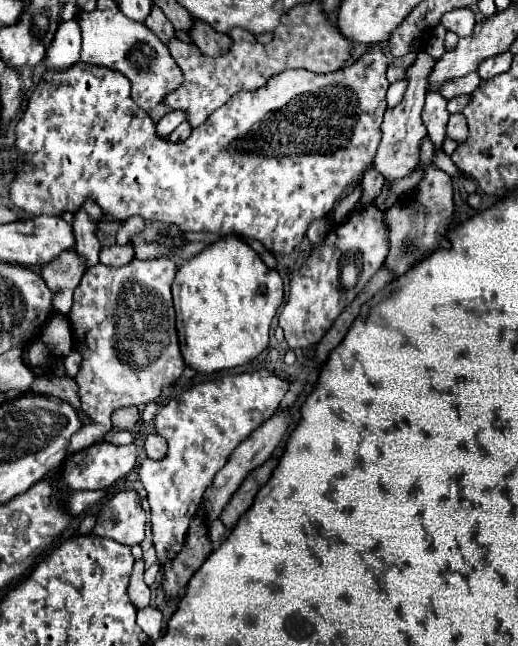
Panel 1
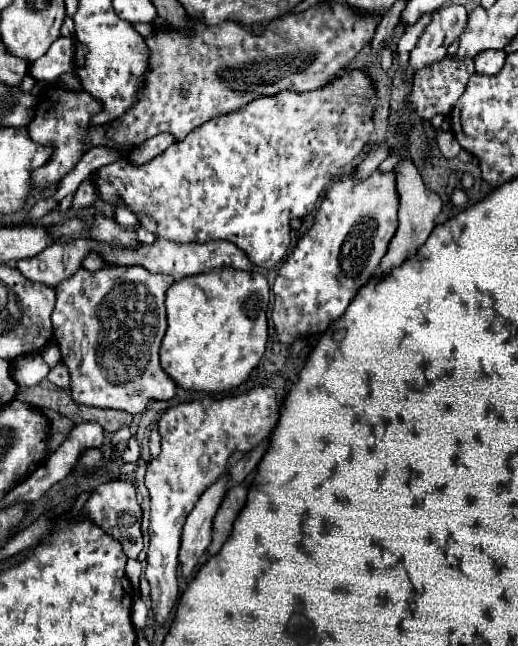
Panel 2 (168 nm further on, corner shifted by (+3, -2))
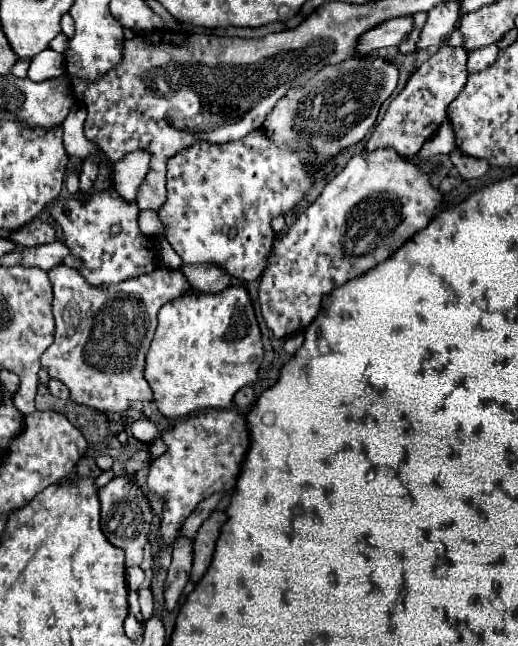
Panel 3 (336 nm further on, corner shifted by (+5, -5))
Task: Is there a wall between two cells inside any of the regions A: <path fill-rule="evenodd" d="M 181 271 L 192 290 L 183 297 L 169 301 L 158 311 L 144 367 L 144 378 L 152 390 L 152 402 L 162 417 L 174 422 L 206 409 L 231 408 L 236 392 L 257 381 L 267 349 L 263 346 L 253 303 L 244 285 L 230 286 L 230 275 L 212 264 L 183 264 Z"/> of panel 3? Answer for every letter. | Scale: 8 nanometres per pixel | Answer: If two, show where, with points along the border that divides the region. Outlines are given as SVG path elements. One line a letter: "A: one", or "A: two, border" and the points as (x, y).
A: two, border (229, 286), (214, 293), (192, 289)

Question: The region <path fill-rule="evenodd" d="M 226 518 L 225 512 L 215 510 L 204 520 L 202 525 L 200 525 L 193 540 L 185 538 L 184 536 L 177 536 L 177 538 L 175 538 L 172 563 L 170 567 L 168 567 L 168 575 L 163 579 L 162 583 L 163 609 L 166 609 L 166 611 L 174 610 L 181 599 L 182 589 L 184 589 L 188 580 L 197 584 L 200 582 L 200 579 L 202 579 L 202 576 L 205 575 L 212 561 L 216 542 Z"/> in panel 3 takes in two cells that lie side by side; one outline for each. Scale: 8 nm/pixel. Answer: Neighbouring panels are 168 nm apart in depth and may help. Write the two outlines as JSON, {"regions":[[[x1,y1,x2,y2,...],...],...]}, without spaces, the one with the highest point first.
{"regions":[[[213,511,204,520,192,542,192,569,189,580,197,584,210,565,220,530,226,521,225,512]],[[184,536,175,538,174,550,172,552,172,563,167,570,167,576,163,579,163,609,174,610,181,599,182,589,188,583,193,557,192,542]]]}

